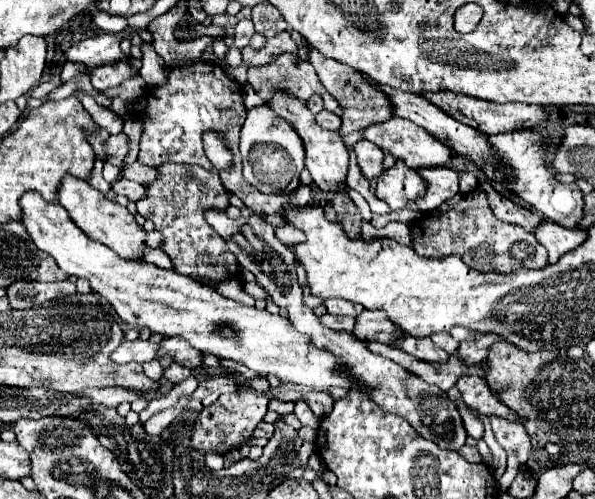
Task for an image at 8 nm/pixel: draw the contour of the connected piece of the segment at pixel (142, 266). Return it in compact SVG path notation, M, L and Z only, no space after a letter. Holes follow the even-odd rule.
M26 192L20 206L24 210L22 224L28 228L34 244L48 252L66 274L86 278L90 288L104 296L126 324L150 328L154 334L166 338L182 336L200 352L208 352L218 358L230 358L262 376L274 374L282 382L302 384L316 390L328 390L332 386L368 390L360 378L354 378L346 372L344 362L338 356L330 354L330 350L316 348L312 338L296 332L288 318L224 298L210 286L204 286L198 280L174 270L162 270L148 262L128 262L120 258L104 244L92 242L70 220L58 202L46 202L38 192ZM218 328L230 328L238 336L226 338L222 332L216 332Z

